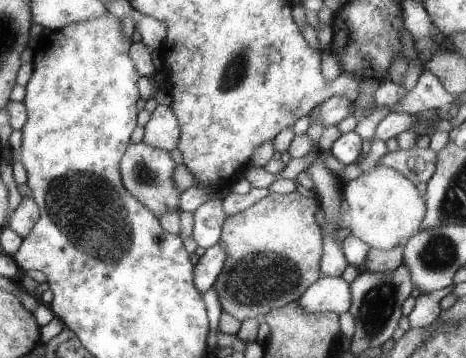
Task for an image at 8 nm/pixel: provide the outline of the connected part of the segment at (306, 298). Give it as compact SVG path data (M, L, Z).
M322 275L296 300L296 304L306 313L329 311L340 315L349 311L351 301L351 285L342 276Z

